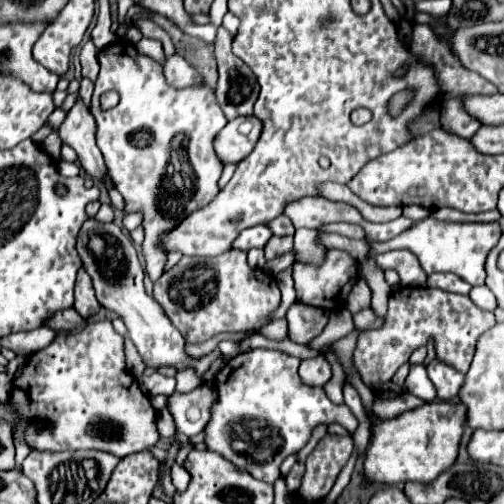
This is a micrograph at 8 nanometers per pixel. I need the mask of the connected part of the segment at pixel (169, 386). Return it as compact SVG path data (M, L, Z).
M154 373L154 375L148 375L148 377L142 377L142 385L144 385L146 393L150 397L154 397L154 395L160 395L160 393L170 395L174 391L176 381L170 379L170 377L164 377L160 373Z

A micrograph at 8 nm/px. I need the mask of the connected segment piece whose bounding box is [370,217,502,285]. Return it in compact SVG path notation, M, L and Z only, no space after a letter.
M426 217L418 223L414 223L402 235L394 237L392 241L370 243L370 245L372 245L374 255L382 253L382 251L392 251L392 249L412 251L428 275L454 273L470 285L484 285L484 277L486 277L484 261L486 261L486 255L490 253L490 249L498 243L500 235L502 235L502 227L498 221L494 221L494 223L444 223L444 221Z

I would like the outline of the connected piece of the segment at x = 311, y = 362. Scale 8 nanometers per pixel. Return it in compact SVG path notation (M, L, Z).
M324 357L304 359L302 365L300 365L300 379L302 379L304 385L322 387L330 377L332 377L330 363Z

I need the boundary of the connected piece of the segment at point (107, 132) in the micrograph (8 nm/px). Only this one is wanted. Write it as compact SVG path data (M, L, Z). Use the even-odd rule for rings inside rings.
M120 39L104 47L98 53L98 61L100 61L100 75L96 79L96 89L90 105L98 125L96 143L104 155L114 187L124 197L124 203L126 203L124 213L140 213L144 217L142 253L146 261L146 273L152 281L156 281L164 273L164 265L166 265L166 251L160 247L160 237L164 233L170 233L174 227L178 227L178 223L182 223L182 219L186 219L190 213L210 203L210 199L214 199L214 195L218 193L222 163L220 159L216 159L212 141L228 121L222 115L222 109L216 103L216 95L206 85L206 81L184 89L170 87L164 79L162 65L152 57L140 53L130 41ZM106 91L118 91L120 95L120 103L108 111L100 107L100 95Z

